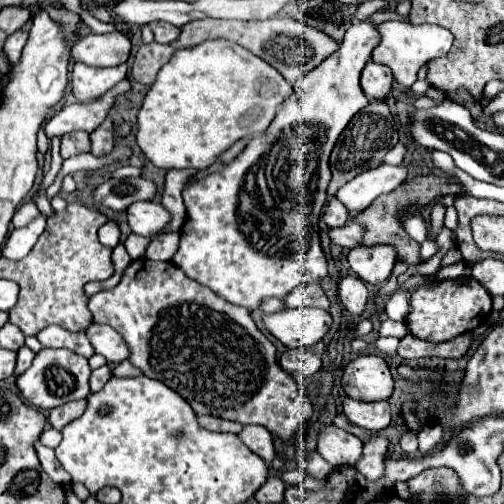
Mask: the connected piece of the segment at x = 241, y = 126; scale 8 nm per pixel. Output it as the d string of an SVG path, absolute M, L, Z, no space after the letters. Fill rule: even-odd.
M206 41L206 43L200 43L192 49L180 49L174 53L174 57L160 69L156 81L150 85L148 93L144 95L144 101L142 101L142 107L138 109L138 115L136 115L136 123L138 123L138 131L136 131L136 145L140 147L140 151L144 153L144 157L148 161L152 161L152 165L160 167L160 169L206 169L208 165L216 163L218 157L228 149L232 147L238 139L246 137L246 135L256 135L256 133L262 133L262 129L266 131L270 121L274 119L278 107L282 105L284 99L288 99L288 95L292 95L292 85L268 63L264 63L260 57L252 55L250 51L246 51L244 47L236 45L236 43L230 43L230 41Z

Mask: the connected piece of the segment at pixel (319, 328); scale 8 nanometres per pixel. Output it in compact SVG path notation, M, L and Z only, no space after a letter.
M284 309L264 315L266 329L286 347L312 347L328 333L332 315L324 309Z

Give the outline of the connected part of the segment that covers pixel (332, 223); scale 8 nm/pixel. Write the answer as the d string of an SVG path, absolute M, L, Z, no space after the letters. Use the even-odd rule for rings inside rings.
M332 197L326 203L326 207L324 207L324 221L326 221L328 227L342 227L348 221L348 217L350 217L348 209L336 197Z

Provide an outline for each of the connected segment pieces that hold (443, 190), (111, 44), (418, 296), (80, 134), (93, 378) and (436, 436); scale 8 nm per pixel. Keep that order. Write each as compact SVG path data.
M408 173L406 181L396 191L378 197L366 211L362 211L360 215L356 215L358 223L362 223L366 227L366 235L362 237L360 243L362 245L364 243L366 245L392 245L396 249L396 253L398 253L398 261L402 261L406 265L418 265L420 263L420 257L418 257L420 245L408 237L408 233L404 231L404 227L398 223L396 215L400 211L412 211L412 213L420 211L424 205L432 203L440 195L458 195L462 191L464 191L462 185L450 181L448 177L436 177L434 173L430 173L426 177L424 175L416 175L416 173Z
M122 33L86 35L70 51L74 61L92 67L112 67L125 63L130 56L130 39Z
M472 277L444 279L432 281L412 291L406 325L414 337L430 343L442 343L476 329L486 321L490 311L492 311L492 297L480 283L476 283L476 279Z
M72 131L62 135L62 145L60 145L60 153L62 157L74 157L78 153L90 151L90 137L86 131Z
M106 365L94 369L92 375L90 375L90 391L92 391L92 393L100 391L108 379L110 379L110 369L108 369Z
M426 425L424 429L418 431L418 441L420 441L420 455L426 455L440 447L444 443L444 431L440 425Z

